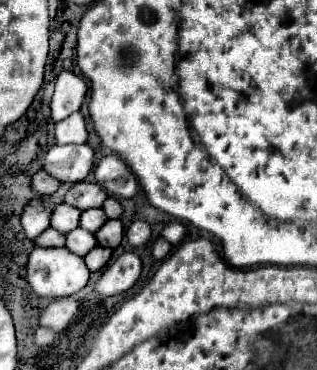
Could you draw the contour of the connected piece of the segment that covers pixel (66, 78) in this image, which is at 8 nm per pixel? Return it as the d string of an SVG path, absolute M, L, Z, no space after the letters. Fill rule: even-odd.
M60 72L56 78L54 96L50 102L52 108L52 120L60 122L72 112L78 112L84 98L86 98L86 82L76 76L74 72Z

